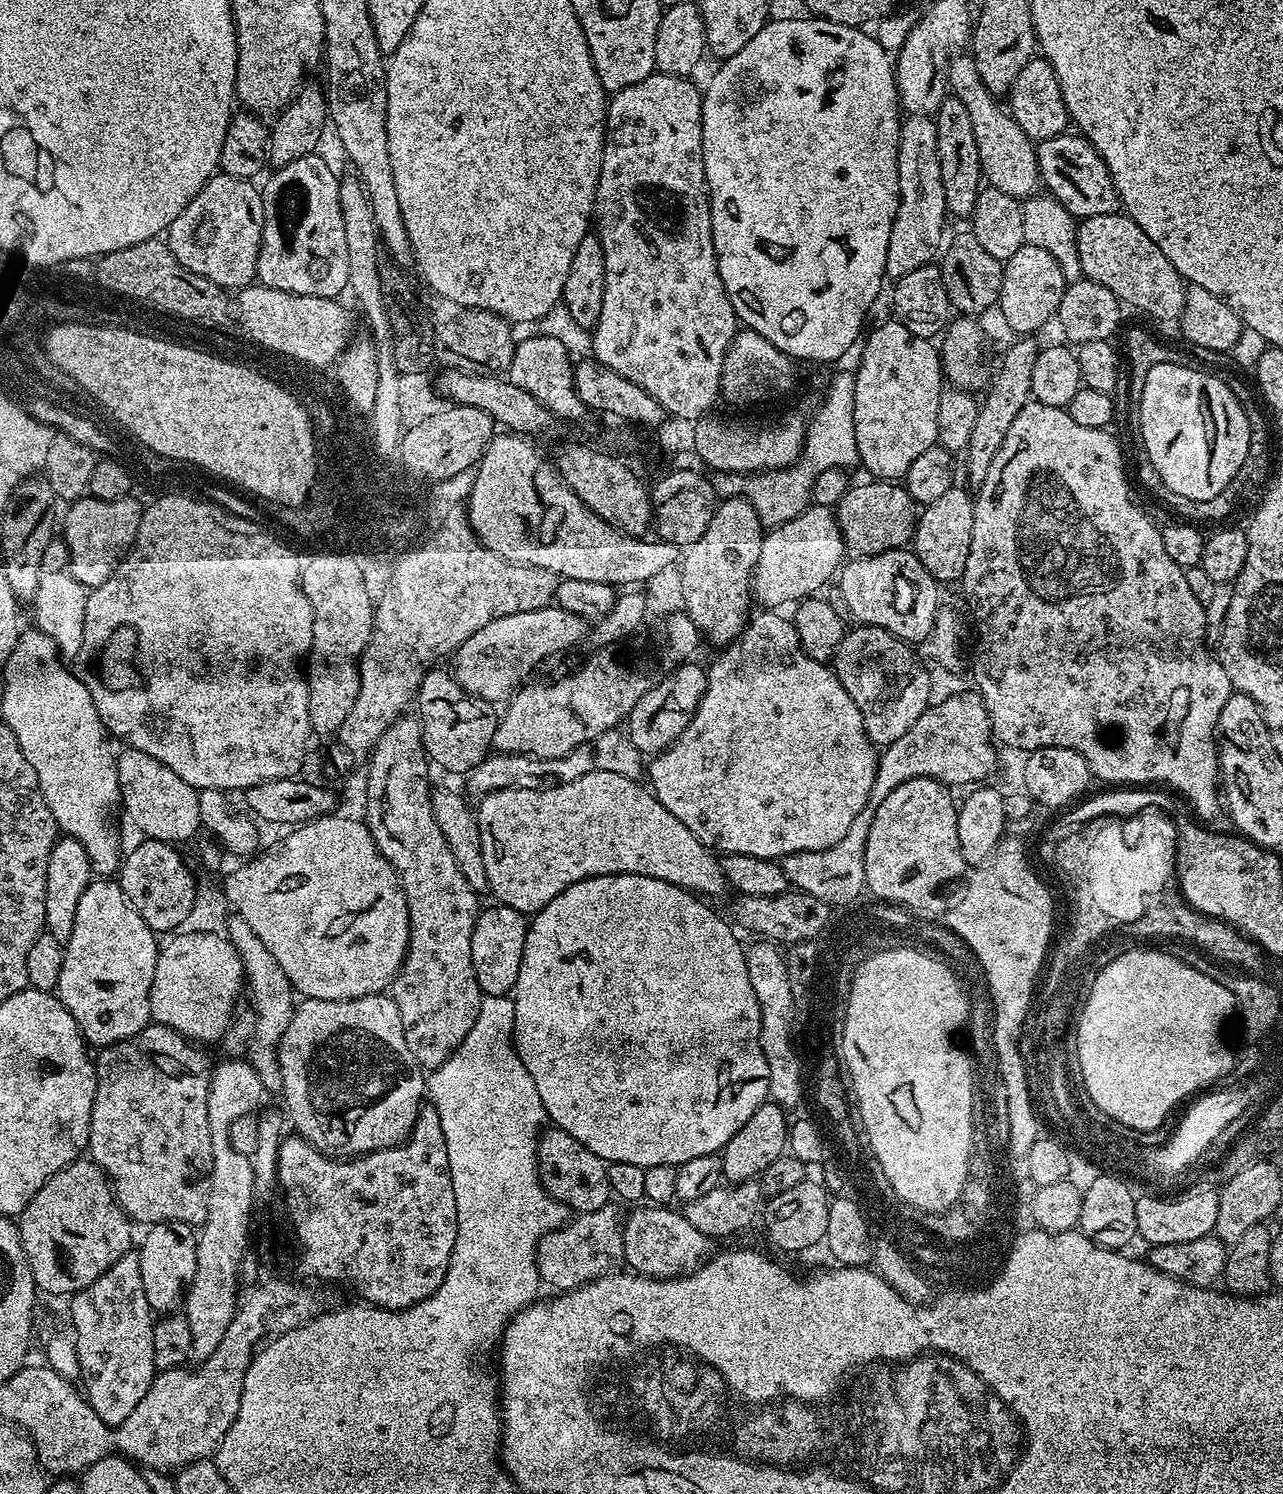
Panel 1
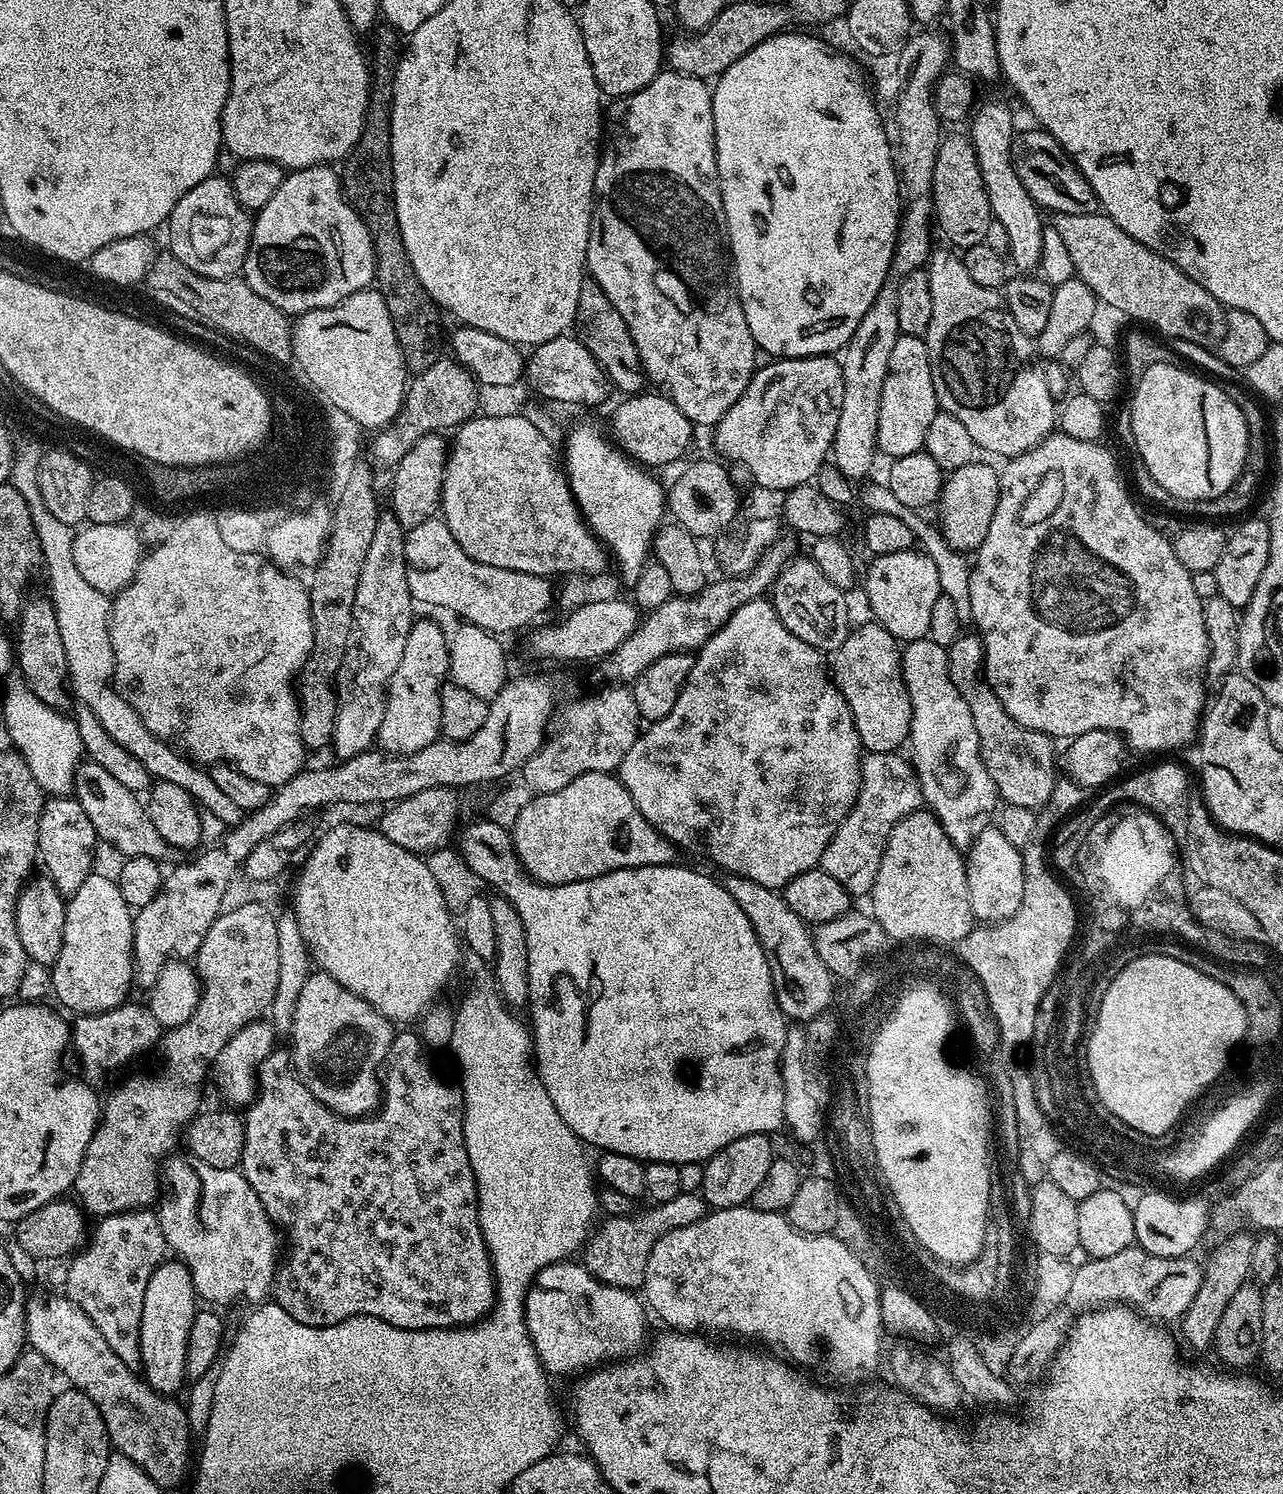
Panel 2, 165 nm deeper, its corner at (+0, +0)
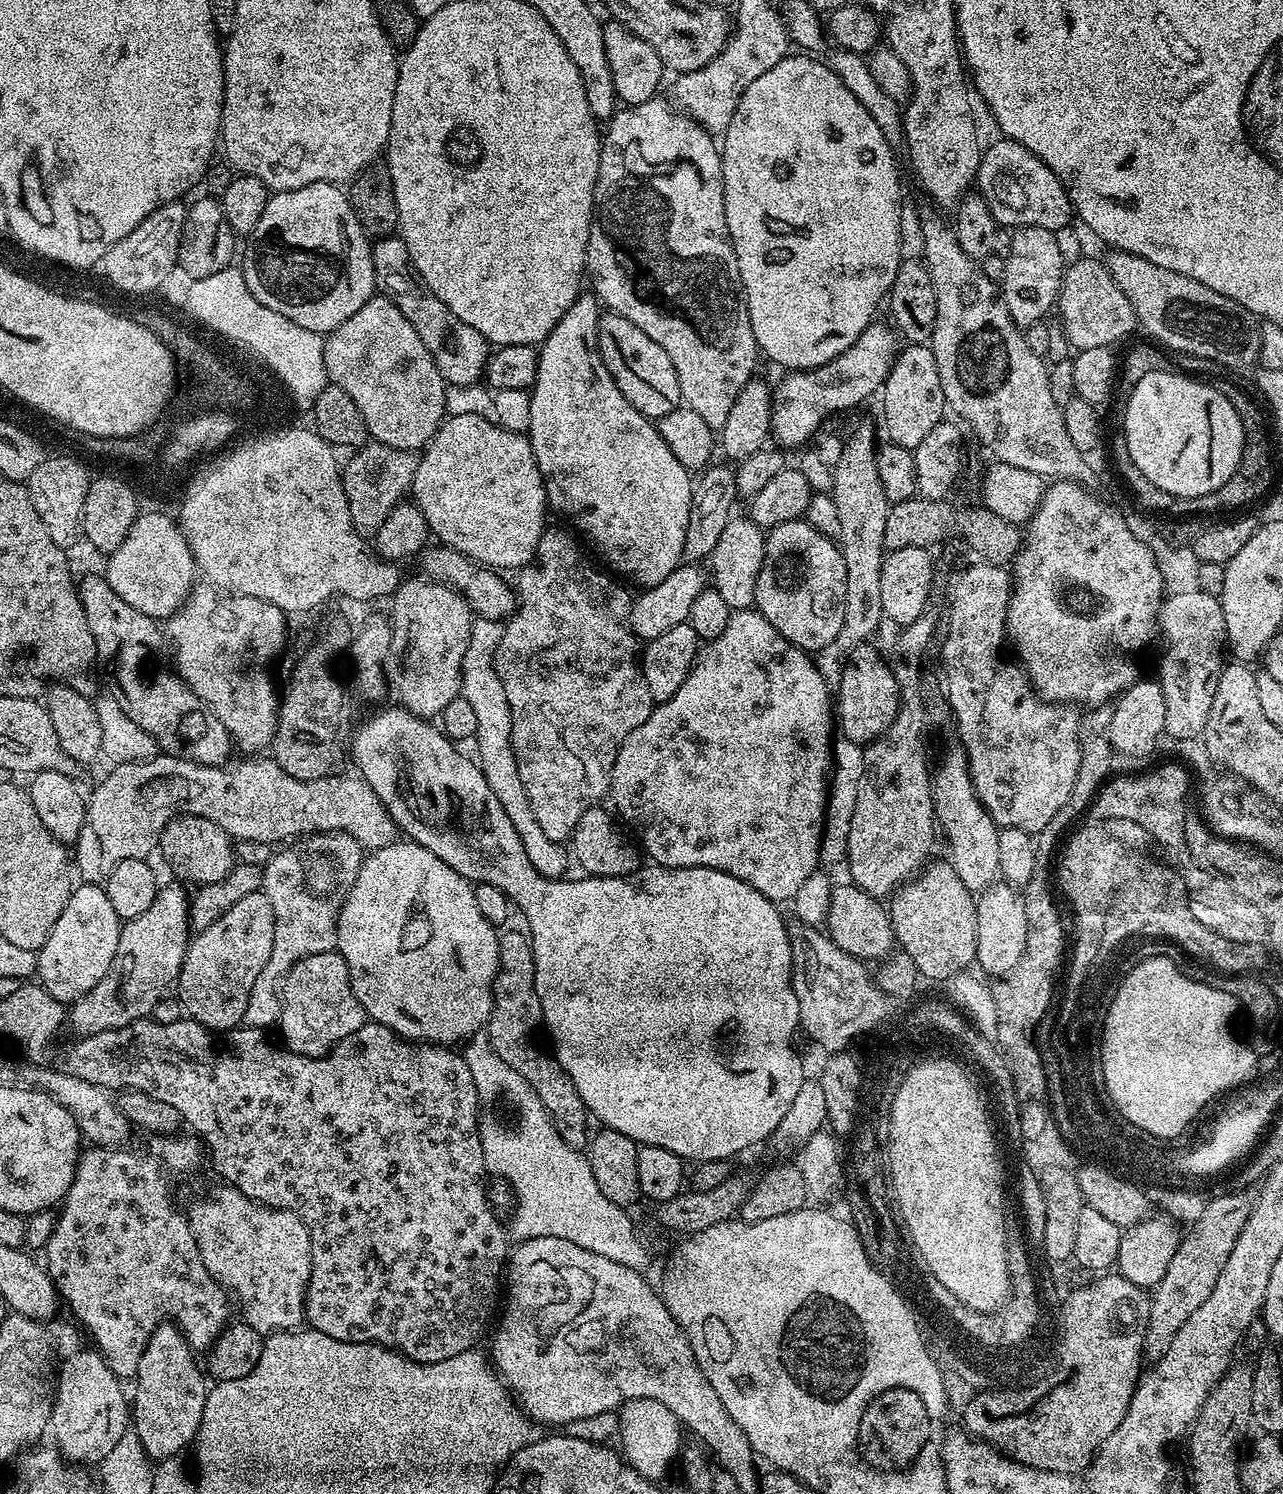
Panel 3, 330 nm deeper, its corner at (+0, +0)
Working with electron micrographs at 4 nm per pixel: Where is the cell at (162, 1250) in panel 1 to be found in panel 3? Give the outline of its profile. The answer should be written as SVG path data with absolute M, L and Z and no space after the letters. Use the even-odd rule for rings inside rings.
M161 1322L157 1324L154 1334L146 1342L146 1350L142 1350L142 1362L138 1362L138 1370L134 1377L136 1383L136 1400L134 1396L134 1407L130 1416L134 1421L134 1430L146 1450L148 1459L159 1462L172 1457L179 1457L183 1448L193 1447L196 1435L200 1432L202 1422L202 1410L206 1406L209 1385L206 1381L205 1373L196 1365L196 1360L192 1357L192 1348L188 1345L188 1340L172 1324Z

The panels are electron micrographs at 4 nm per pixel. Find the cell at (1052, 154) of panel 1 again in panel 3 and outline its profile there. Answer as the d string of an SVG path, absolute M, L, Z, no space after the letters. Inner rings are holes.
M999 138L983 149L980 168L975 183L980 184L979 195L983 197L997 225L1009 230L1038 226L1056 233L1073 223L1074 213L1064 183L1026 146L1007 138Z

